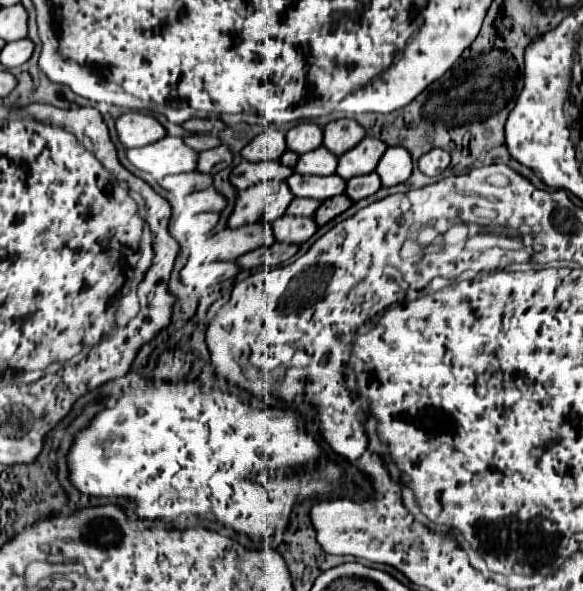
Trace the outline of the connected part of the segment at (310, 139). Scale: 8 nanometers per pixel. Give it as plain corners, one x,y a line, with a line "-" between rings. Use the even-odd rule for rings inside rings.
300,122
286,134
288,148
298,154
318,148
322,144
322,138
324,138
324,128
314,122

